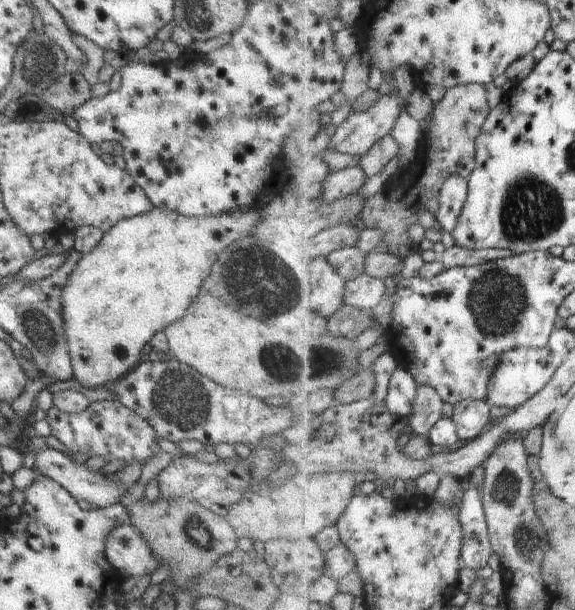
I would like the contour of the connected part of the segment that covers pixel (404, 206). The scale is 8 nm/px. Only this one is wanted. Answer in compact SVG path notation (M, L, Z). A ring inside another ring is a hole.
M482 84L454 86L448 90L446 97L440 103L435 104L435 110L428 119L430 120L429 132L420 144L415 163L410 168L406 168L402 178L393 178L386 183L382 191L367 201L361 213L360 224L363 228L383 229L387 250L396 252L397 247L406 245L410 241L410 225L420 223L421 211L424 208L437 215L437 211L441 208L441 189L452 174L460 174L467 180L471 178L477 166L477 141L482 135L482 128L485 127L491 111L489 87Z

